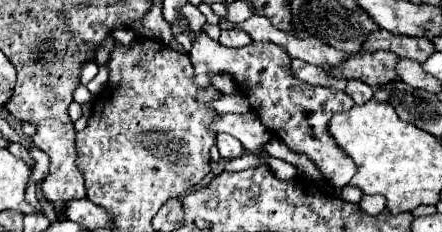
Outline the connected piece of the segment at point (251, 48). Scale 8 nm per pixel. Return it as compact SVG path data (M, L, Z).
M197 32L189 58L195 68L193 80L199 88L211 86L211 80L215 76L231 76L237 82L239 90L247 96L251 110L257 114L261 124L265 124L265 128L275 134L275 138L285 142L289 150L309 156L309 160L317 166L317 170L329 184L339 188L349 184L357 168L353 160L349 160L349 156L345 156L345 152L337 148L335 140L331 140L327 124L335 112L349 110L355 104L351 96L341 90L309 86L297 80L289 70L291 58L287 56L285 48L273 42L251 42L243 48L225 48L219 42L211 40L205 32Z

